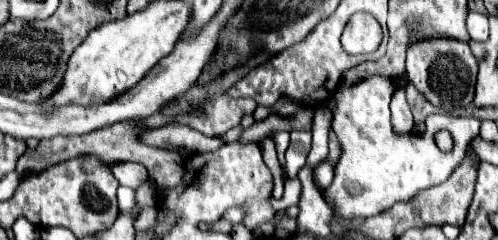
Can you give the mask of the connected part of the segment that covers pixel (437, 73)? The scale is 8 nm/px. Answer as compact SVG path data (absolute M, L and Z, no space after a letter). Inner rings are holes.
M447 38L415 42L407 52L407 80L419 90L419 94L441 110L463 108L469 106L475 96L477 60L467 42Z

